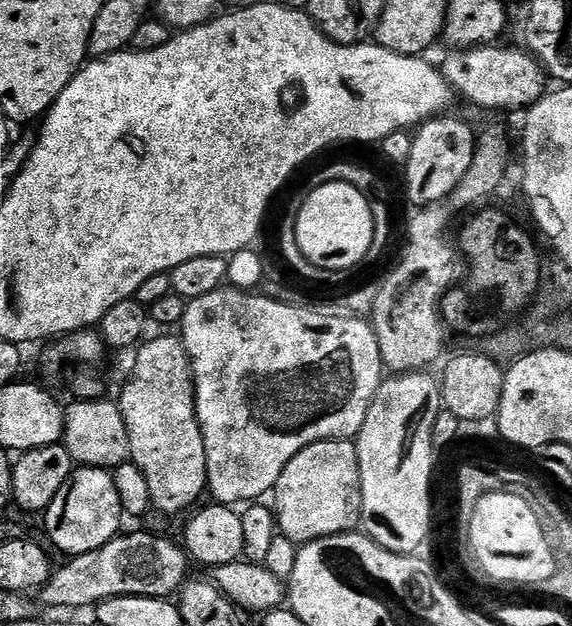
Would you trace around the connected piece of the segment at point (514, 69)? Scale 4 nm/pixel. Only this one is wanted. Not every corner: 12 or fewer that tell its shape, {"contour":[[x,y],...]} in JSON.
{"contour":[[456,48],[453,91],[484,110],[524,112],[550,78],[531,53]]}

